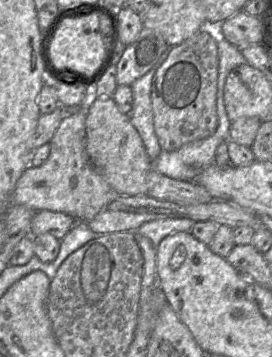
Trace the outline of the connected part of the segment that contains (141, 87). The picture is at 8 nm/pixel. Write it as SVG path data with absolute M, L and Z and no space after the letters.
M171 47L159 57L155 65L145 75L130 85L133 94L133 103L128 115L131 123L140 134L146 152L152 161L160 155L162 149L154 129L151 85L156 70L166 60L170 49Z

